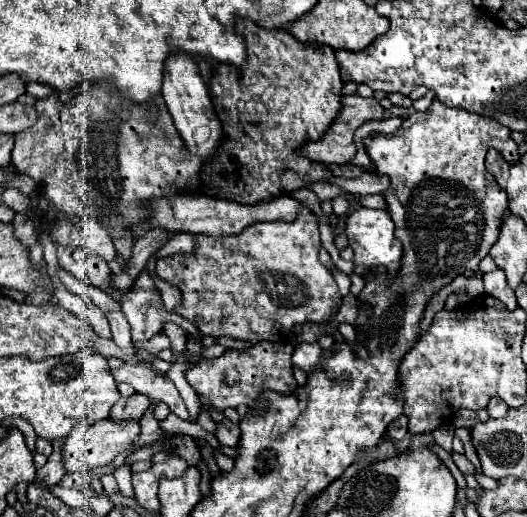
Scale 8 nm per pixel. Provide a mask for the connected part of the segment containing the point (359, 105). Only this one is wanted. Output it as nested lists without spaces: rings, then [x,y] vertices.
[[[358,93],[356,95],[346,95],[342,99],[342,111],[338,115],[338,119],[334,119],[332,127],[326,131],[326,137],[322,141],[310,141],[302,147],[302,155],[312,159],[312,161],[320,161],[320,163],[326,163],[326,165],[344,165],[344,163],[350,163],[354,157],[356,157],[356,143],[354,143],[354,131],[366,123],[366,121],[382,121],[384,119],[384,107],[380,105],[378,99],[370,97],[370,99],[364,99],[360,97]]]

